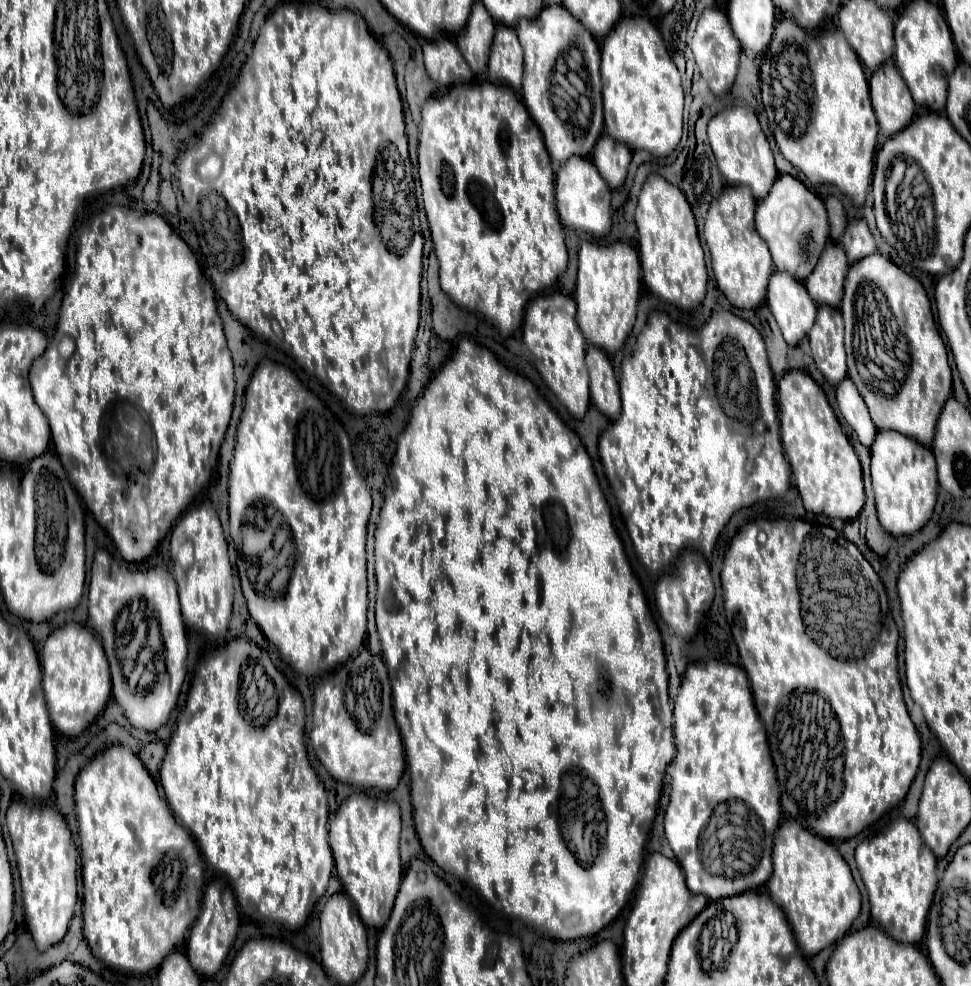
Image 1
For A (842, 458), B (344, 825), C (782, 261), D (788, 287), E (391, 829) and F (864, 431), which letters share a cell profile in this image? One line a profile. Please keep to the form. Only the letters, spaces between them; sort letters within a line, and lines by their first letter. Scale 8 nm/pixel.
A
B E
C
D
F

